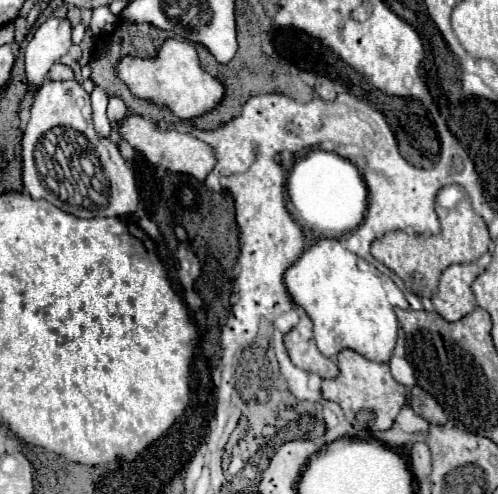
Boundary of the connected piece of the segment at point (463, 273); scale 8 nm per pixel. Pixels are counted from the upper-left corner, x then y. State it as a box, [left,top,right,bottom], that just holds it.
[432,264,482,322]

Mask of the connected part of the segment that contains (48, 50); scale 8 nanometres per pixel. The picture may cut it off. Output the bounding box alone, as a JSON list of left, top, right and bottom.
[26,16,72,94]

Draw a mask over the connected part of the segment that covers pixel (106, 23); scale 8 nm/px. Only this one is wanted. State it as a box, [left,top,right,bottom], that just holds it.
[90,6,116,36]

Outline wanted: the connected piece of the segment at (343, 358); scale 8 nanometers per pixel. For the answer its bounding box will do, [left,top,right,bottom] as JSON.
[322,350,408,432]

